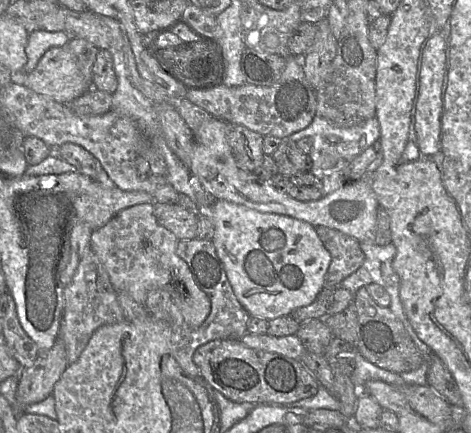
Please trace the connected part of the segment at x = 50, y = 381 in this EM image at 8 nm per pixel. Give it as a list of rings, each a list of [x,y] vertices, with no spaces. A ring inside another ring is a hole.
[[[58,336],[48,351],[39,353],[32,366],[20,370],[16,392],[18,406],[24,408],[50,396],[67,366],[65,343]]]

